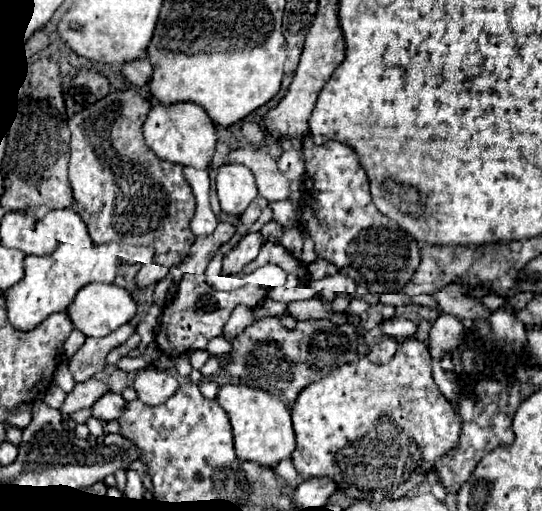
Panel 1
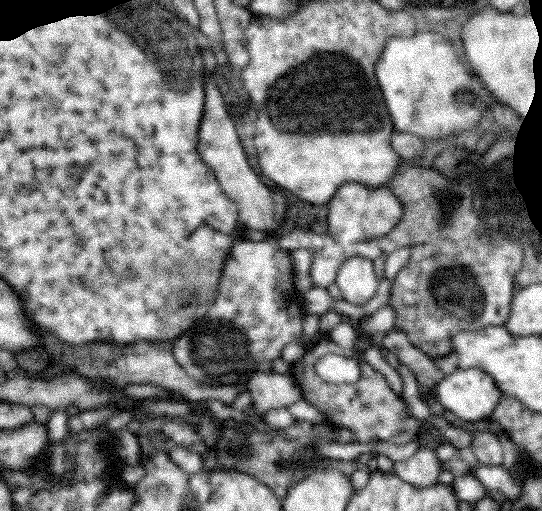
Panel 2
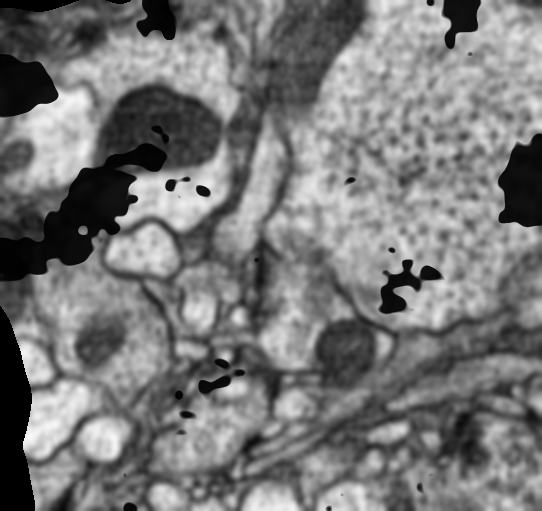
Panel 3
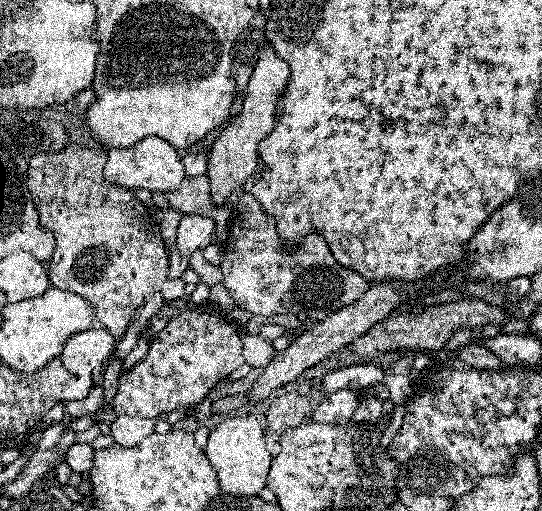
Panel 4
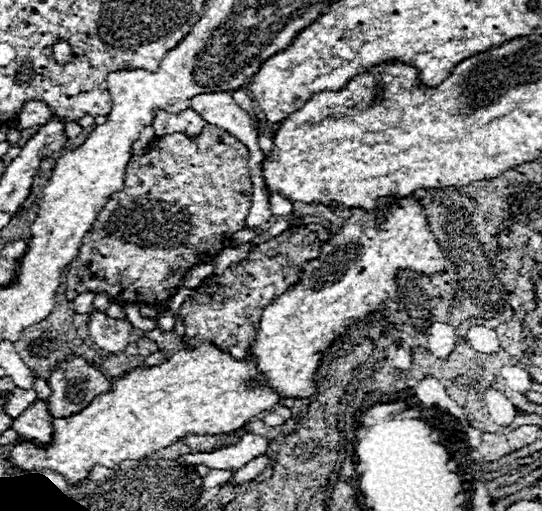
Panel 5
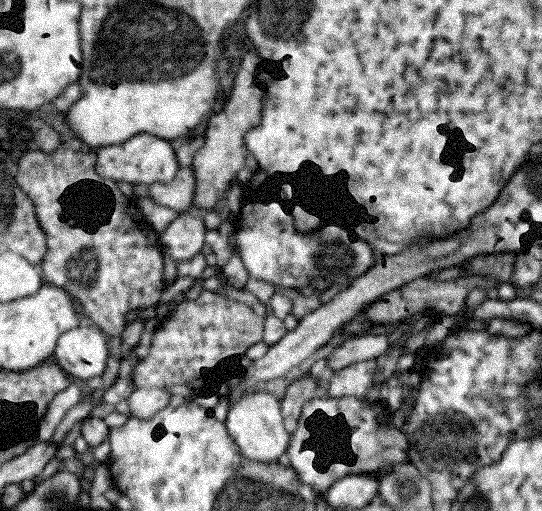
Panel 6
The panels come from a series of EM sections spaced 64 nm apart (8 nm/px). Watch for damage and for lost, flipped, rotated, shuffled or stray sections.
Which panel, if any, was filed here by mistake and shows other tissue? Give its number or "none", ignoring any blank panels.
5

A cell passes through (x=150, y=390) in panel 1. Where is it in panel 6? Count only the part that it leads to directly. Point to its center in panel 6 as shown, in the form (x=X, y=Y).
(x=143, y=403)

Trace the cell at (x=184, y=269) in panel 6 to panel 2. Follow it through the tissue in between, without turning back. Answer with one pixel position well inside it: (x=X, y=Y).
(x=381, y=322)

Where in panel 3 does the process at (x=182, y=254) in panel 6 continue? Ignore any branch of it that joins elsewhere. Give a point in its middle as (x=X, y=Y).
(x=199, y=308)

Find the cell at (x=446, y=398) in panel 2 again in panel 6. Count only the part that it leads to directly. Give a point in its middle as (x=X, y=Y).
(x=81, y=353)

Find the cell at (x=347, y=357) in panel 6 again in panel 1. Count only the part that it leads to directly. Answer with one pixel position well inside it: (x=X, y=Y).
(x=399, y=328)

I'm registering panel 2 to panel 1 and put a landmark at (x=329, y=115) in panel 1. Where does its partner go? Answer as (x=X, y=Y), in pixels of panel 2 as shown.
(x=213, y=203)

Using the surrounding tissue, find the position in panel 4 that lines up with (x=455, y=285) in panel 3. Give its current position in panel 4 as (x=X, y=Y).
(x=430, y=231)

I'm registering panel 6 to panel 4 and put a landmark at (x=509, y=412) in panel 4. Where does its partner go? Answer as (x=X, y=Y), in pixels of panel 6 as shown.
(x=528, y=380)

